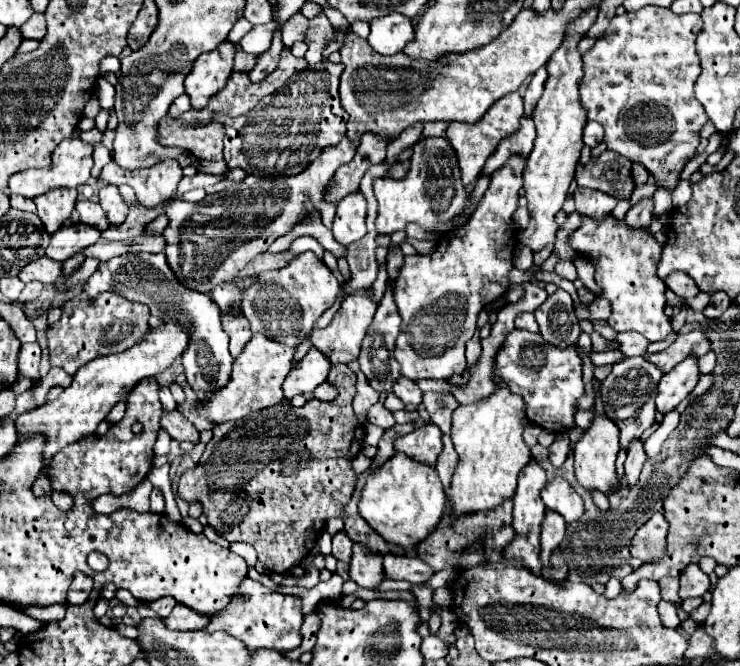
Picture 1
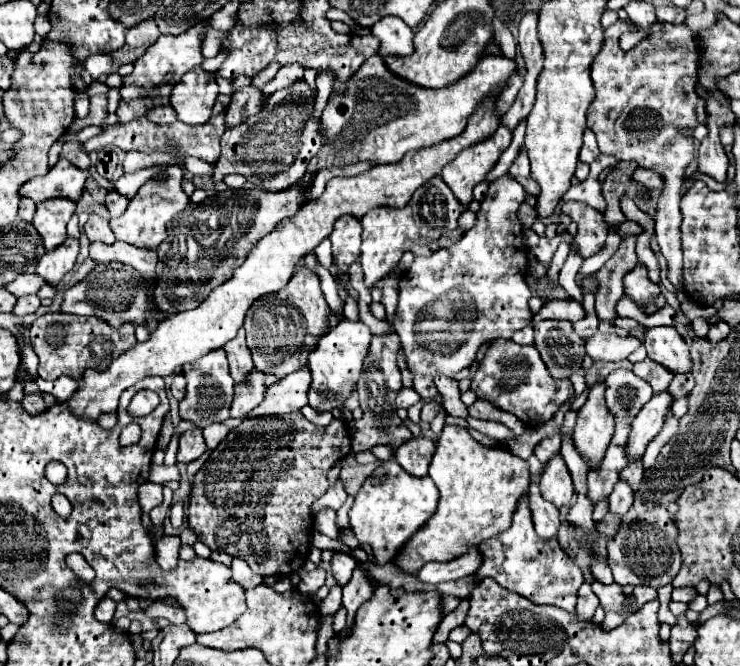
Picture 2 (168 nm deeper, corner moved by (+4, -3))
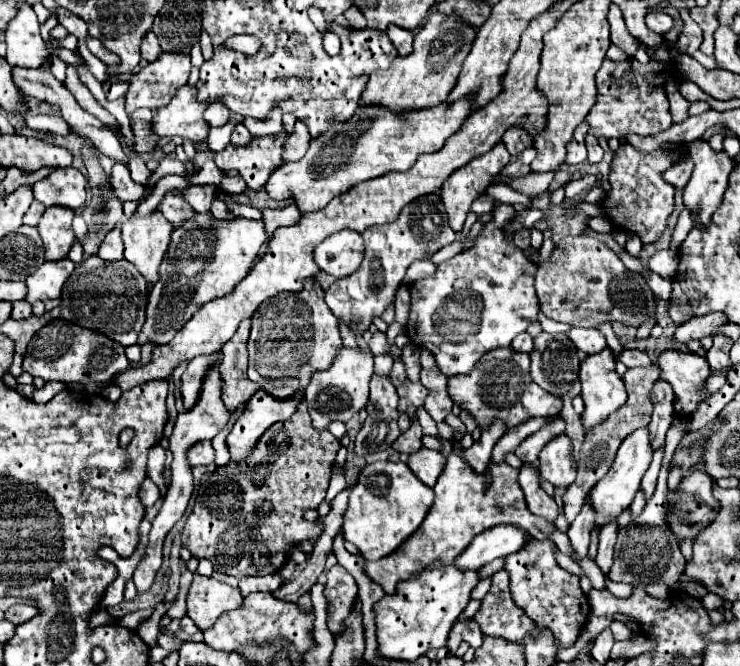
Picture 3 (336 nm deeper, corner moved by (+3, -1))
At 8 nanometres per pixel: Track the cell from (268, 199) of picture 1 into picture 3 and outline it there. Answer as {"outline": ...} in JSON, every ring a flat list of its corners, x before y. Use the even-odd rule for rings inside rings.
{"outline":[[209,213,207,217,195,217,193,221,185,221,181,229,175,229,169,253,161,263,161,281,157,281,157,285,153,285,149,293,147,319,139,333,137,345,169,343,175,337,169,333,179,331,195,315,197,307,229,295,249,271,263,241,263,223,243,217,235,217,233,221,217,221]]}

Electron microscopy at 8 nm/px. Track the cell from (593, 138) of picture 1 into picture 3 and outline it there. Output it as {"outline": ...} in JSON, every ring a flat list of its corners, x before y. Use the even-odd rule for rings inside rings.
{"outline":[[591,133,587,135,587,151,589,151,589,163,599,163,601,159,603,159,603,149,601,149,601,145,597,143,597,137,593,137]]}

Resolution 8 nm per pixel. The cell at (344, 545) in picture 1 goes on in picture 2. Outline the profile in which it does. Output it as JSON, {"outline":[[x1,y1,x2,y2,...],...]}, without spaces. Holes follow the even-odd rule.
{"outline":[[336,551,336,553,332,555,330,565,332,565,332,573,334,573,336,581,338,581,340,585,344,585,344,583,348,583,348,579,352,577,352,571,354,571,354,567,356,567,356,561,354,561,350,555]]}

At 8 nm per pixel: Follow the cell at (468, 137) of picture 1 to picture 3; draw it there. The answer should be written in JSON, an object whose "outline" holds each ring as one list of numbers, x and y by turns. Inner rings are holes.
{"outline":[[495,145,495,149,491,149,489,153,485,153,485,157,477,157,477,161,471,161,469,165,465,165,465,169,459,169,457,173,453,173,449,177,449,181,445,181,445,185,439,191,439,197,445,205,445,211,449,215,449,225,453,231,461,231,463,223,471,211,471,203,483,195,487,191,487,187,493,183,493,177,497,177,501,173,501,169,509,163,509,153,505,149,505,145]]}

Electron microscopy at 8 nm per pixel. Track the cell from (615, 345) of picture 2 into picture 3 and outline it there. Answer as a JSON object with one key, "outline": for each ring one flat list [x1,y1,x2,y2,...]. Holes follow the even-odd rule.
{"outline":[[571,327,567,331,567,337,573,341,577,351,581,353,599,353,605,347,605,337,599,329,581,329,581,327]]}

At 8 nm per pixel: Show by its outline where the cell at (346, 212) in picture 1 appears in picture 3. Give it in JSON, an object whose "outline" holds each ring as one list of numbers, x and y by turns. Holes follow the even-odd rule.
{"outline":[[345,229,315,247,315,263,335,279,343,279,359,269,363,253,363,237]]}

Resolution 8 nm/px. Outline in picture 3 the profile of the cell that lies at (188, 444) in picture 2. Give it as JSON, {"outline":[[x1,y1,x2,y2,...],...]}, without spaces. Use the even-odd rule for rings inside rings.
{"outline":[[201,441,201,445,193,445,193,449,189,449,191,465,211,465,213,459,215,459,215,451,211,447,211,441]]}

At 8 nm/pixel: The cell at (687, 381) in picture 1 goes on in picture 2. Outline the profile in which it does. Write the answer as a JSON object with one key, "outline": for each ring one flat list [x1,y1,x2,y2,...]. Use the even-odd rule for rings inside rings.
{"outline":[[668,391,656,393,636,415,636,423,632,423,632,431,628,437,628,455,630,459,644,455,646,445,660,433,666,415,672,405,672,395]]}

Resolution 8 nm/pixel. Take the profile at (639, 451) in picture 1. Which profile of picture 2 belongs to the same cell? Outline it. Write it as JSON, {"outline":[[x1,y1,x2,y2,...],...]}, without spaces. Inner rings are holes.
{"outline":[[618,479,612,495,610,495,610,513,614,513,616,517,622,517,630,505,634,501,634,491,632,491,632,485,624,479]]}

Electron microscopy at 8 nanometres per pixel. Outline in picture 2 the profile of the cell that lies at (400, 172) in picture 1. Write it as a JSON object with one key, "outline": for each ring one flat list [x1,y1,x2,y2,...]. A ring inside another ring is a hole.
{"outline":[[492,99,492,103,488,103,488,107,482,107,480,111,476,111,476,115,472,115,472,119,468,121,468,127,464,129,464,133,458,137,446,139,446,141,436,143,432,147,408,151,408,155,404,155,404,159,400,163,376,165,370,171,356,175,356,177,330,179,320,197,304,203,304,207,296,215,284,219,282,223,276,225,276,229,272,233,262,237,260,243,256,245,256,249,250,251,248,259,240,267,236,267,232,279,228,279,226,283,212,289,212,293,196,309,180,311,180,313,170,315,164,321,160,321,148,341,136,343,132,349,124,351,116,361,112,361,112,365,106,371,86,369,84,375,78,379,78,389,66,401,72,415,76,415,78,419,84,419,84,421,96,421,102,413,116,413,118,399,120,399,122,391,132,387,136,381,140,381,148,375,166,377,166,375,174,373,178,367,182,367,186,363,194,363,196,359,200,359,208,351,212,351,216,347,224,347,224,343,228,343,230,339,236,337,236,331,242,327,244,315,246,315,248,307,252,305,252,301,266,295,266,293,284,289,286,283,294,275,294,267,296,267,298,259,306,253,312,253,316,249,316,245,332,233,332,225,340,215,350,213,360,219,372,207,380,207,380,205,404,207,404,203,408,203,408,197,412,197,412,191,416,191,416,187,428,183,428,179,432,179,432,175,440,175,444,163,452,161,452,157,456,157,464,147,470,147,470,145,490,137,498,127,498,117,494,115,494,105,496,105,496,99]]}

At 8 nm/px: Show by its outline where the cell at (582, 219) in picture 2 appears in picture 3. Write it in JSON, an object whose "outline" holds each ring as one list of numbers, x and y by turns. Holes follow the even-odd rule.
{"outline":[[567,237,559,247,561,251,553,251,535,273,535,289,545,317,571,327,597,327,615,321,639,327,655,317,655,293,643,277,639,281,639,275,625,269,607,245,591,237]]}

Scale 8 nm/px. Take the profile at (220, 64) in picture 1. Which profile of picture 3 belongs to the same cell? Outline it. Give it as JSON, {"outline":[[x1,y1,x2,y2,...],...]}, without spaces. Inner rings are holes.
{"outline":[[183,85,169,105,153,113,153,133,159,137,183,137,193,143,205,141,209,125,203,119,207,105,197,101,197,89]]}

